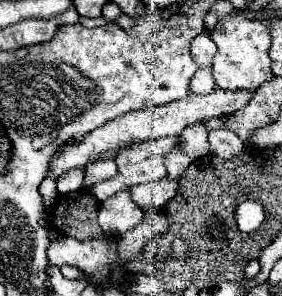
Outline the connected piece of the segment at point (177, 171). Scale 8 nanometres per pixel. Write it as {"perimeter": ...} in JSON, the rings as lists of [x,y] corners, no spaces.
{"perimeter":[[[171,148],[165,154],[165,168],[167,168],[167,176],[177,180],[191,164],[191,158],[181,150],[181,148]]]}

